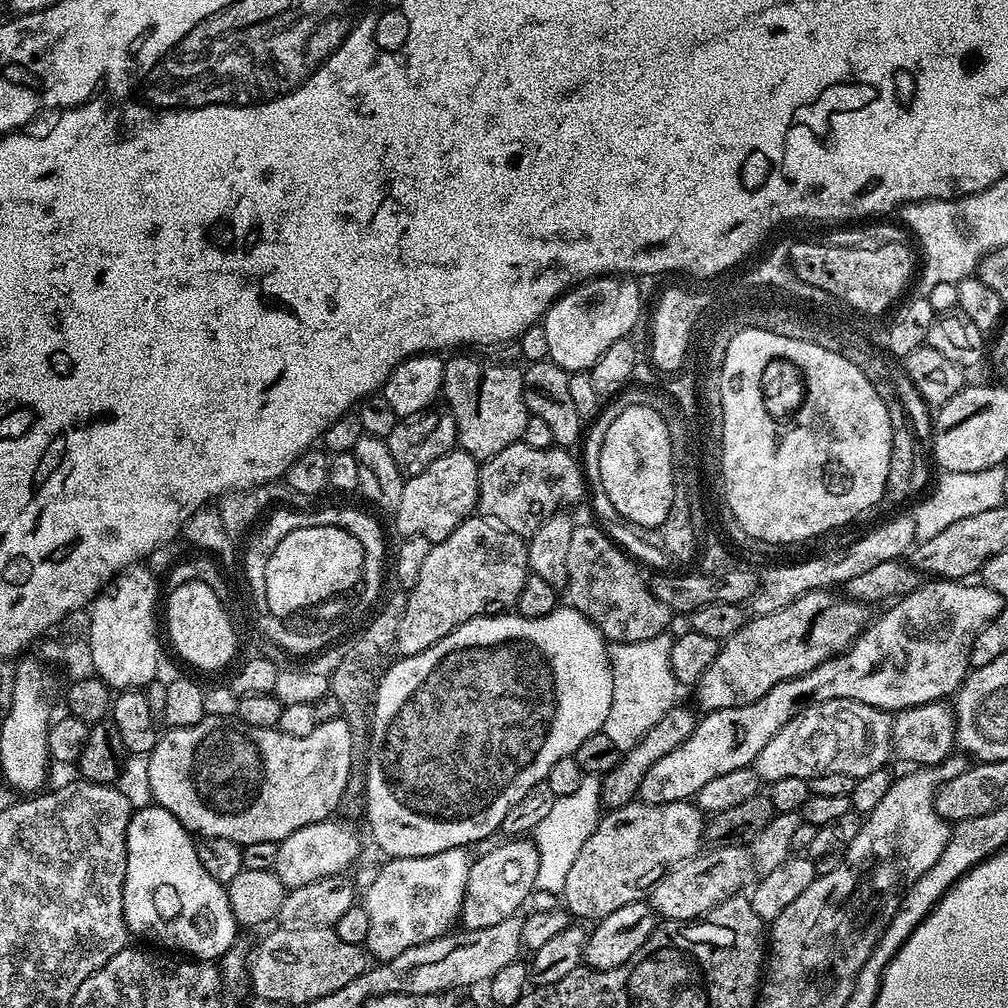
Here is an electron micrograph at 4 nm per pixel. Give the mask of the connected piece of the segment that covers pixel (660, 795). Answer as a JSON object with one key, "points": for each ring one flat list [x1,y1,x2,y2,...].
{"points":[[932,578,927,582,921,583,913,592,897,599,888,606,893,608,886,609,877,620,875,617,856,637,848,651,822,662,806,674,791,676,786,682,778,682,778,686,762,694,762,698,746,706,723,708,717,712,707,713,697,723,694,734,690,734,690,738,686,738,686,742,682,742,678,750,670,750,666,758,658,758,658,762,650,766,650,774,642,778,639,799,646,804,691,801,696,792,702,786,706,786,706,782,718,778,718,774,730,774,730,770,755,765,758,754,762,754,762,746,766,746,766,742,770,742,770,738,774,738,774,734,778,734,778,730,782,730,786,722,793,720,809,704,846,698,866,702,875,708,899,710,913,708,919,704,935,704,951,697,964,683,964,678,970,671,968,659,974,638,1005,608,1006,600,983,582,970,584,939,578]]}

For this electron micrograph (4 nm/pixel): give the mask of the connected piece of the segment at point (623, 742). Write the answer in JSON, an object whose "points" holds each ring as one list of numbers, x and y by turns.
{"points":[[670,633,656,635,645,642,609,645,608,660,611,662,611,708,603,731,610,742,621,752,628,751,654,726,666,710,675,707,678,685,670,670,670,650,673,636]]}

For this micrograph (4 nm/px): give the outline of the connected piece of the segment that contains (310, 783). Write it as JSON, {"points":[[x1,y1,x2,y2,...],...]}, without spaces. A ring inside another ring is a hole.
{"points":[[206,716,202,722,194,722,194,726,185,728,168,728,167,731,157,739,154,750,148,753,150,790,152,799,161,808,165,808,174,818,188,829,189,833,197,837,217,836,218,838,230,838,238,842,241,846,250,842,270,842,285,840,294,830,302,830,302,826,307,824,317,824,323,820,329,819,340,806,342,799,342,790,346,790,346,778,350,774,350,762,352,761,352,735,348,729,348,723,342,718,328,720,317,723,306,738,294,738,290,734,281,732,279,728,259,728,258,726,246,726,242,721,226,716]]}

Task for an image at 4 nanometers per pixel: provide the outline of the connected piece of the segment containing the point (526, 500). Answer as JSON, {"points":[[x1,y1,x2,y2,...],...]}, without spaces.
{"points":[[517,442,480,464,478,512,481,517,503,526,521,538,531,538,554,513,585,499,586,483,582,464,569,449,553,446,534,450]]}

